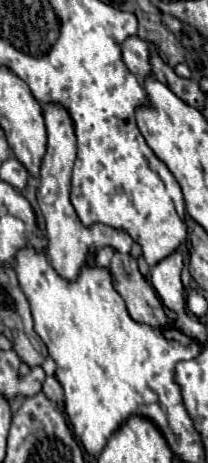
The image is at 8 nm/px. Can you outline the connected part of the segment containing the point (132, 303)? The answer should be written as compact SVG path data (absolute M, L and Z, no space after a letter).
M114 253L110 263L110 275L114 279L116 291L124 299L128 313L134 321L146 323L150 327L170 325L168 317L164 315L162 301L158 299L150 283L140 275L136 259L132 255Z

